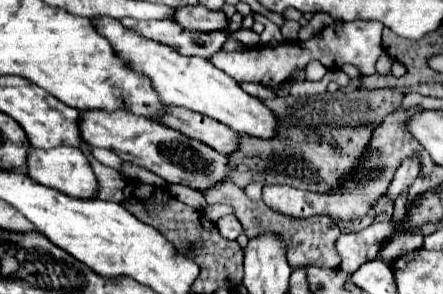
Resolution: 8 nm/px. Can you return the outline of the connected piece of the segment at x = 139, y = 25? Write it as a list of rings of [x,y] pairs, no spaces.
[[[122,19],[120,21],[126,29],[136,31],[138,35],[158,41],[162,45],[168,45],[180,55],[198,55],[198,57],[210,57],[216,51],[222,49],[224,41],[228,39],[226,31],[212,31],[212,33],[192,33],[188,29],[182,29],[176,21],[134,21],[134,19]]]

